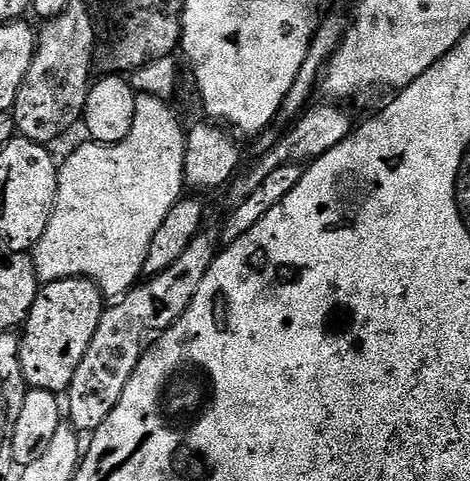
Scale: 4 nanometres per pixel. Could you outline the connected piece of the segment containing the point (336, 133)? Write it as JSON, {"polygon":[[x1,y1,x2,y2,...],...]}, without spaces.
{"polygon":[[324,103,328,105,313,104,291,126,289,133,282,133,273,149,261,152,260,162,249,171,245,177,237,176,231,182,233,202,239,203,244,201,251,193,258,191,259,185,266,180,266,175,271,175,273,171,278,171,278,167,290,165,293,163,311,163,317,161,321,155,330,147,334,147,338,143,342,143,342,139,346,139,354,128,354,121,350,114,336,103]]}

